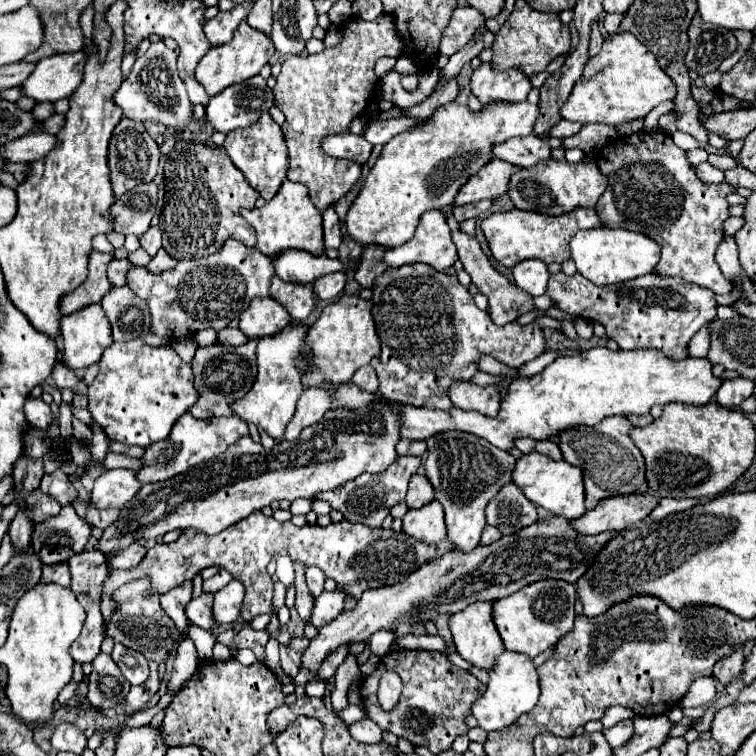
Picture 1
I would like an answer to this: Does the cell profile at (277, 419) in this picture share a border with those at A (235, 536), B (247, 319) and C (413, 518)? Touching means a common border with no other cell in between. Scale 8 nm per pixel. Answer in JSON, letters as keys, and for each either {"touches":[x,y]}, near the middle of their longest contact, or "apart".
{"A":"apart","B":{"touches":[276,333]},"C":"apart"}

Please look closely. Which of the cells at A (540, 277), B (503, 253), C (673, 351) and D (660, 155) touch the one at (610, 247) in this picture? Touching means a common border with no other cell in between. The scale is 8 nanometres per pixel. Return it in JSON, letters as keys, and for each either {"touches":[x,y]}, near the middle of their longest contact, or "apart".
{"A":"apart","B":{"touches":[569,242]},"C":{"touches":[612,283]},"D":{"touches":[639,233]}}

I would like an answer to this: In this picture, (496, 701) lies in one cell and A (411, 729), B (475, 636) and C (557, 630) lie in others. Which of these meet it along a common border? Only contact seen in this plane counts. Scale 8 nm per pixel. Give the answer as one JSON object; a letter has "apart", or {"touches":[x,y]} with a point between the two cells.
{"A":{"touches":[477,698]},"B":{"touches":[495,660]},"C":{"touches":[519,653]}}

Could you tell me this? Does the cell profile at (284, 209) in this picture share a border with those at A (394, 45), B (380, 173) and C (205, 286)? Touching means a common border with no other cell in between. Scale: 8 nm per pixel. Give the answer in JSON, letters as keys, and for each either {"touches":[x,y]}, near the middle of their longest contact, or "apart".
{"A":{"touches":[308,193]},"B":"apart","C":{"touches":[262,252]}}

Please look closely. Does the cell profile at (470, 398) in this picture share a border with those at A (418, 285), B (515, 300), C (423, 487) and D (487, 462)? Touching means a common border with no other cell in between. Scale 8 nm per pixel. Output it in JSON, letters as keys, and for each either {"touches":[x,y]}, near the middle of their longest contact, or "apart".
{"A":{"touches":[450,386]},"B":"apart","C":"apart","D":"apart"}

